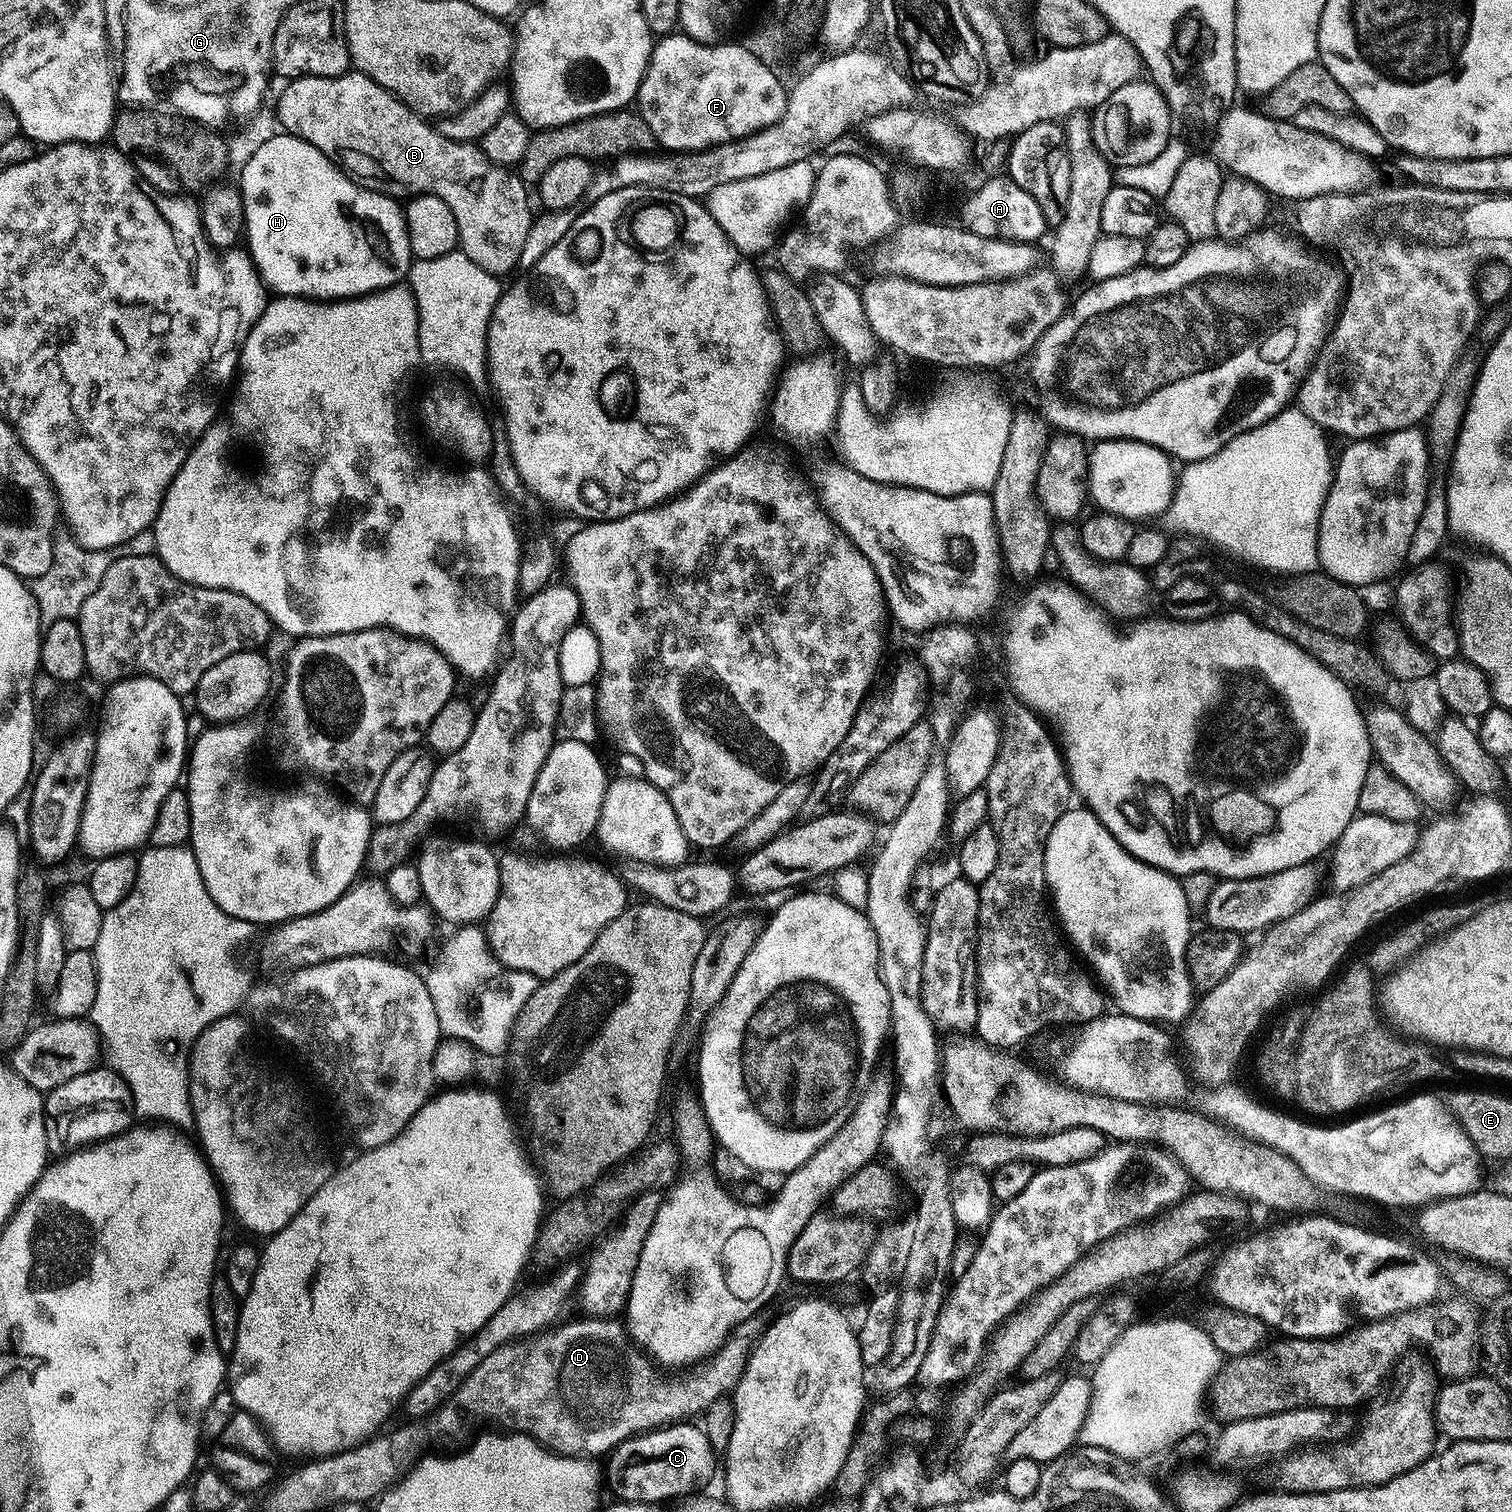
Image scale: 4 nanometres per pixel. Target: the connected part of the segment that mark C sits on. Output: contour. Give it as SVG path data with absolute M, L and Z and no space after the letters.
M673 1422L665 1427L624 1440L613 1448L606 1468L606 1484L612 1487L617 1501L630 1504L659 1505L659 1500L675 1501L699 1493L718 1472L718 1456L712 1453L708 1436L692 1422Z

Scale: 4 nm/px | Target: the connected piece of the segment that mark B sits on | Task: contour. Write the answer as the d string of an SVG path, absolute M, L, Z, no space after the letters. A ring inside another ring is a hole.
M349 70L340 76L297 76L285 84L288 85L281 90L280 101L276 104L276 116L287 135L302 138L310 142L310 146L322 150L326 158L333 160L364 188L393 198L442 198L442 202L450 206L454 222L458 222L459 251L466 253L482 270L504 278L512 267L520 264L534 211L530 208L529 189L515 171L490 162L475 143L446 138L433 125L431 128L425 117L407 108L393 92L387 92L361 72Z

